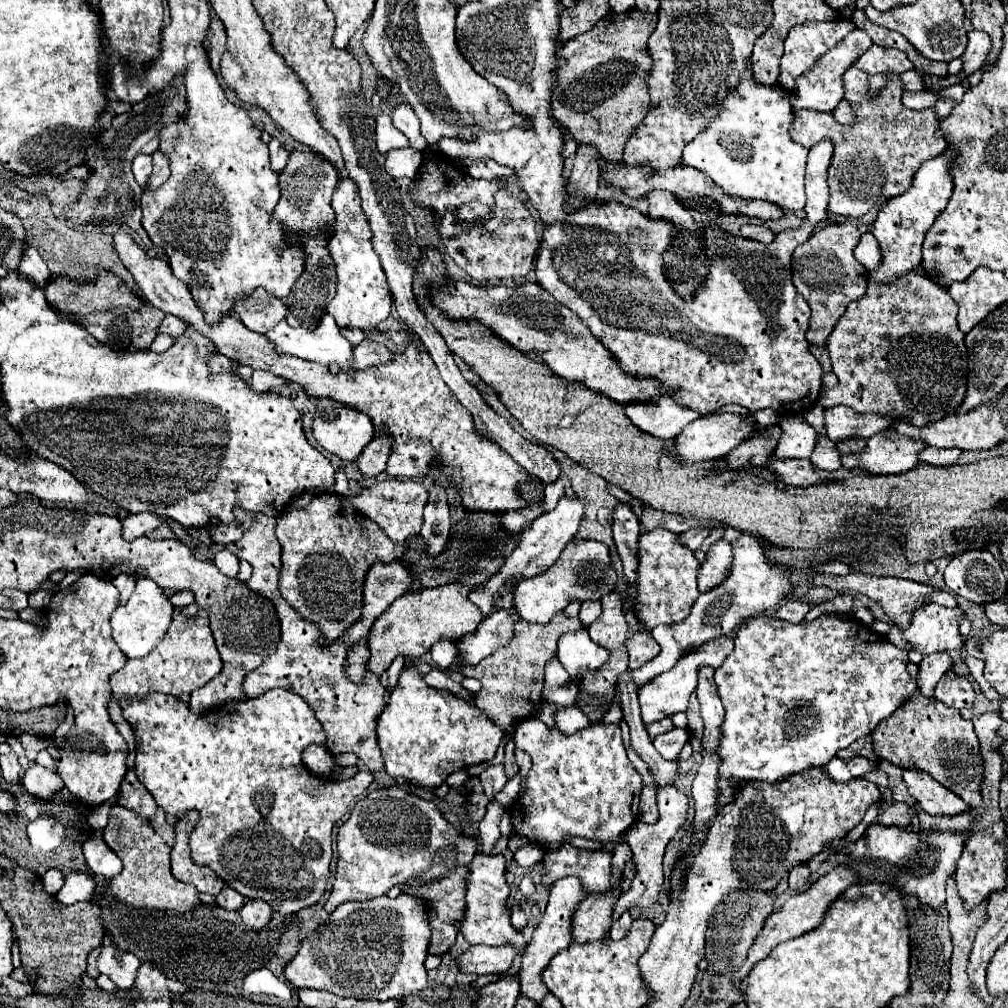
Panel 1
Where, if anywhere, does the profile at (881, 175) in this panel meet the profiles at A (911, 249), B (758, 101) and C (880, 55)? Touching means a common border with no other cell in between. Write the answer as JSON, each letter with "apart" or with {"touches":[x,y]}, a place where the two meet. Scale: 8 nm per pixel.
{"A":{"touches":[913,177]},"B":{"touches":[790,132]},"C":{"touches":[861,70]}}

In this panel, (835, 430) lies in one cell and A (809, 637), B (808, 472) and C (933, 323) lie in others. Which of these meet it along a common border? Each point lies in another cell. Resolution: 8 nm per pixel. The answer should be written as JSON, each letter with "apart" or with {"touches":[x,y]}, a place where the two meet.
{"A":"apart","B":"apart","C":{"touches":[861,412]}}

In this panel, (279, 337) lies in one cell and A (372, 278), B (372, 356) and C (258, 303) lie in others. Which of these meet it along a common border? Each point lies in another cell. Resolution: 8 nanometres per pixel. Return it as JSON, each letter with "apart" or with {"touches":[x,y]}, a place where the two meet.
{"A":{"touches":[333,319]},"B":{"touches":[351,358]},"C":{"touches":[275,325]}}

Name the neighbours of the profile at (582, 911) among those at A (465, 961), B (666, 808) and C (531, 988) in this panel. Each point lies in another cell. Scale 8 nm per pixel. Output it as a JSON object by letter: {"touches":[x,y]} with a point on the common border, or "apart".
{"A":"apart","B":{"touches":[612,908]},"C":{"touches":[571,918]}}

